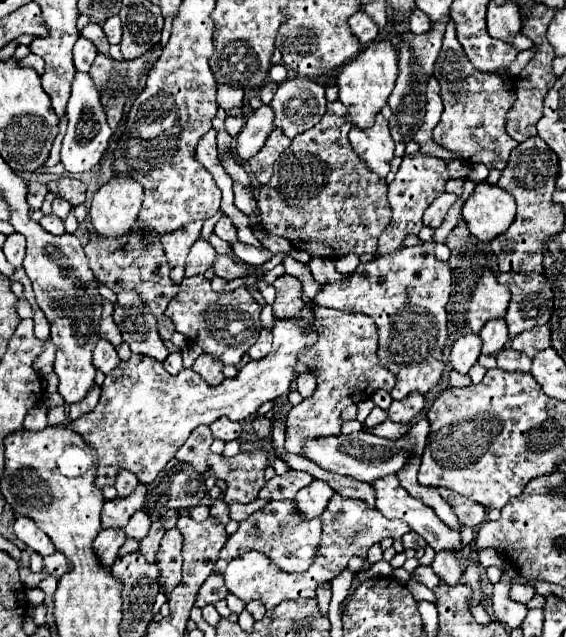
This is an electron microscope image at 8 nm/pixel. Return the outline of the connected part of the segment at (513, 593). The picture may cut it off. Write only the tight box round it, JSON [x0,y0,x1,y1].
[510,584,534,604]

